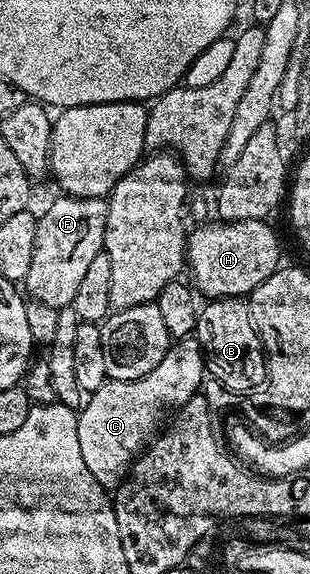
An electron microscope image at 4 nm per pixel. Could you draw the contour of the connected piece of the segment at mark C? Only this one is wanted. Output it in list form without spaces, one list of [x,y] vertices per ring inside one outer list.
[[[188,337],[172,342],[153,373],[133,381],[108,379],[101,389],[90,392],[78,412],[77,441],[81,441],[81,461],[102,487],[114,489],[123,484],[132,463],[143,454],[164,420],[200,394],[203,379],[203,351],[196,339]]]

